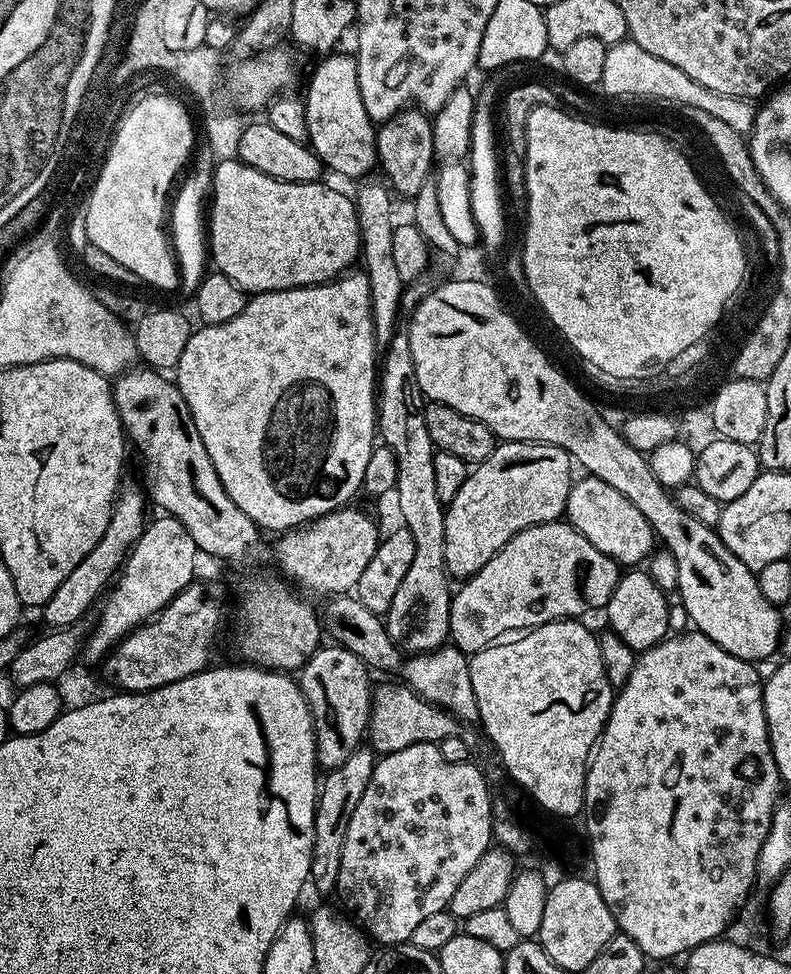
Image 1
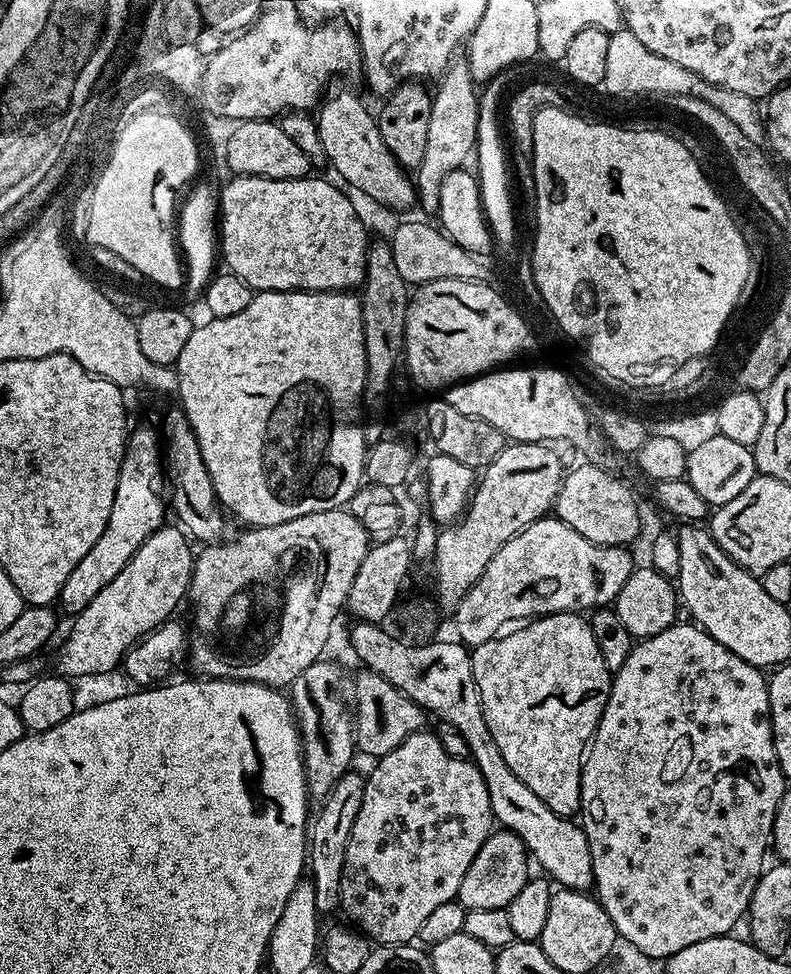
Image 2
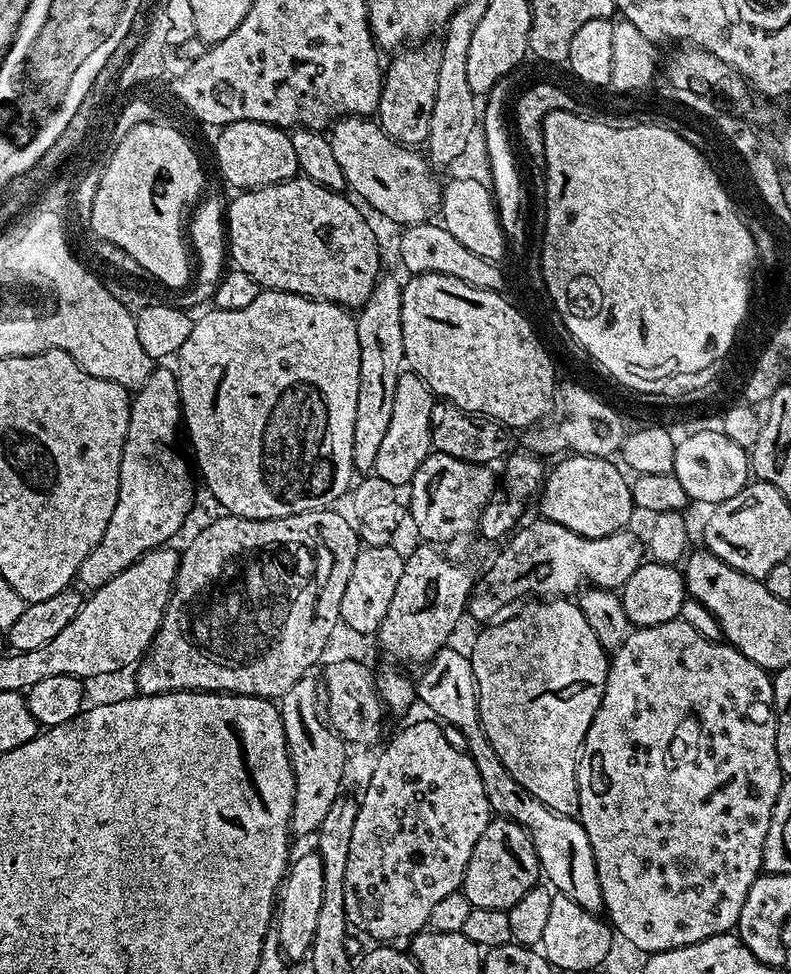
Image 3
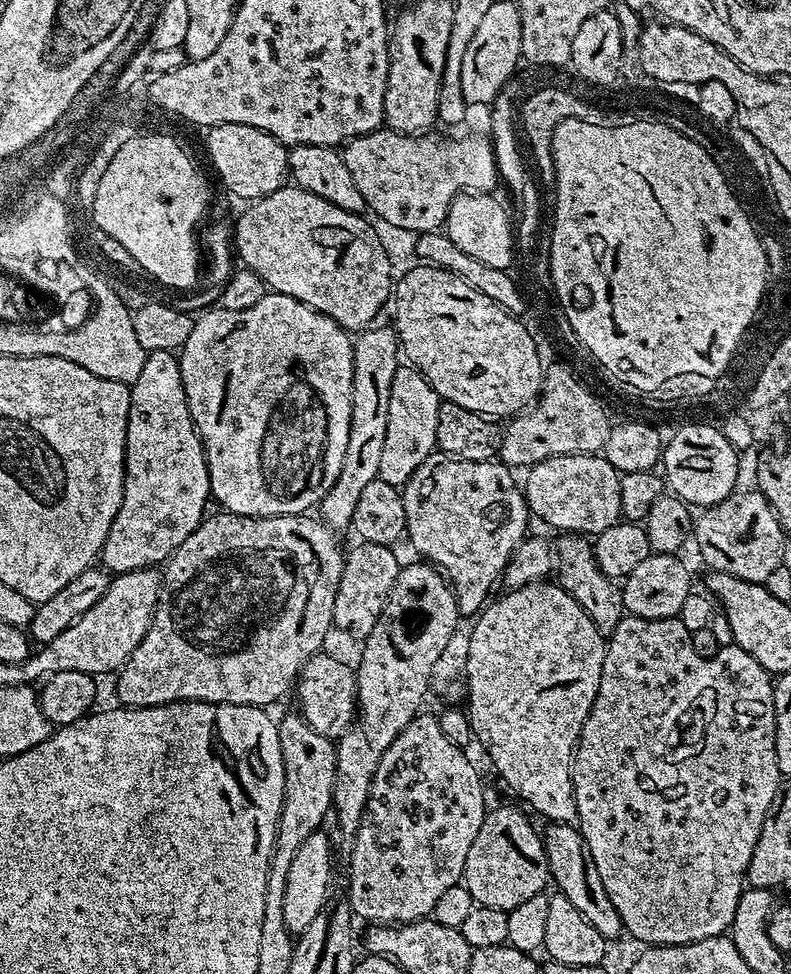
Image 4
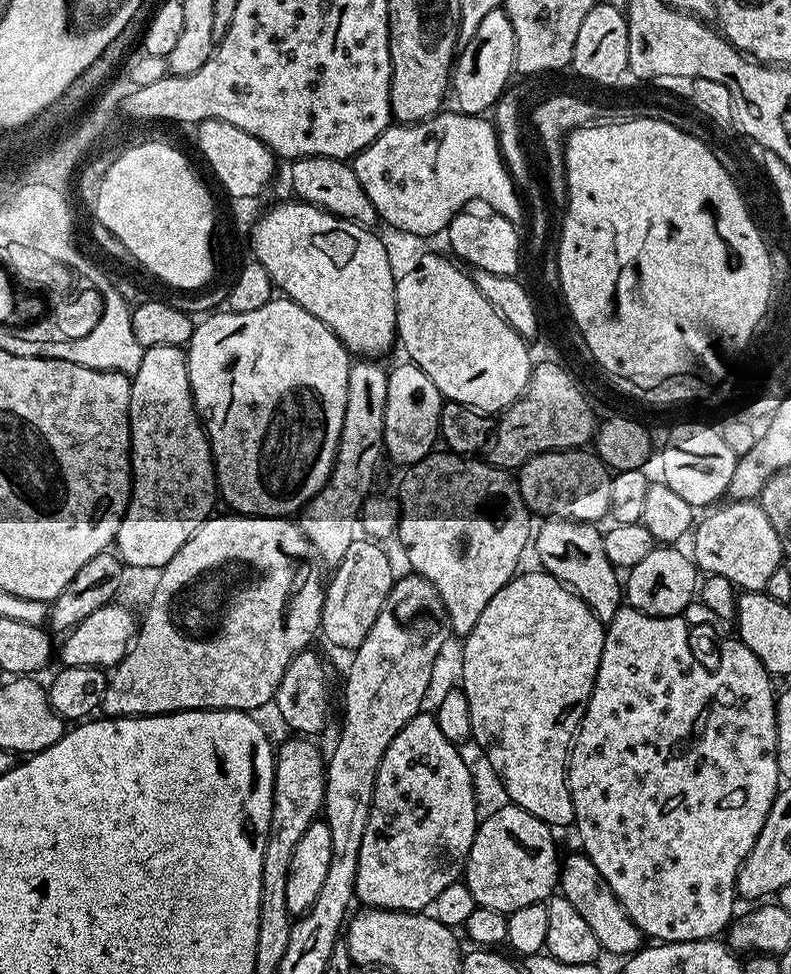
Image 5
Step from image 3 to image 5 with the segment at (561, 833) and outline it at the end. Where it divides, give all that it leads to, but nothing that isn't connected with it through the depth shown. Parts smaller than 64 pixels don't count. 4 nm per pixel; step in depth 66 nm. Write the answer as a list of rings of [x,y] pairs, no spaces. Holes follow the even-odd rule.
[[[576,850],[569,856],[567,853],[563,857],[558,888],[570,902],[570,906],[574,906],[574,910],[578,910],[578,914],[582,914],[582,919],[590,926],[590,930],[594,930],[594,938],[598,938],[603,951],[614,952],[625,958],[640,951],[642,947],[640,928],[626,914],[619,898],[608,889],[606,878],[602,878],[602,874],[598,874],[598,870],[583,851]]]

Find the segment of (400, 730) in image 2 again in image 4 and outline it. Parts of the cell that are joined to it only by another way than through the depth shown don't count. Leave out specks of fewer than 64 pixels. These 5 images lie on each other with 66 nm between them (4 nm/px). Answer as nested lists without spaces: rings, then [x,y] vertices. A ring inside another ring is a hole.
[[[323,650],[311,656],[300,671],[294,685],[294,697],[300,705],[304,721],[333,742],[348,729],[356,718],[356,674],[354,668],[338,662]]]

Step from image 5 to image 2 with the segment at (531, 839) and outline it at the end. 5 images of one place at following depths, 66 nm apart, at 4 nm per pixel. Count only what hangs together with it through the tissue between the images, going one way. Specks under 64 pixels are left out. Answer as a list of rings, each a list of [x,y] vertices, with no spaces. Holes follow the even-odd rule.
[[[497,829],[482,842],[478,854],[474,854],[474,862],[470,862],[470,870],[466,870],[462,886],[458,886],[456,899],[465,910],[507,908],[530,878],[528,864],[530,853],[521,839],[508,829]]]

